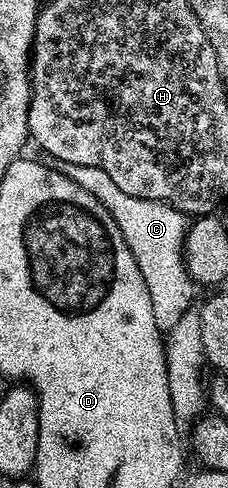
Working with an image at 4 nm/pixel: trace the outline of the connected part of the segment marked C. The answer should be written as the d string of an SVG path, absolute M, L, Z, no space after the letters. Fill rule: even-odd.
M78 165L75 166L74 176L82 188L90 191L90 195L99 199L112 213L122 231L122 239L126 239L126 247L130 247L130 255L134 255L134 263L138 263L138 271L142 271L142 279L146 279L150 307L154 307L154 323L158 323L161 331L171 329L183 313L193 308L194 282L184 265L184 237L188 234L189 218L161 201L126 195L126 191L117 187L102 167Z

